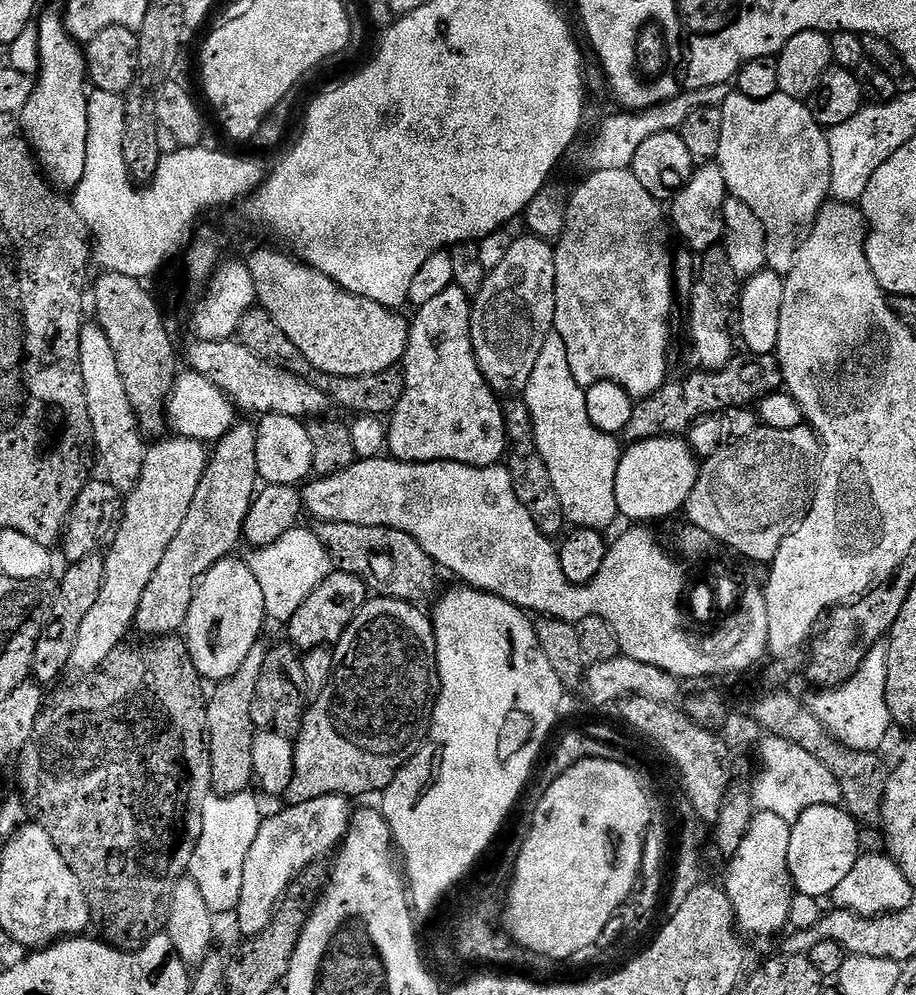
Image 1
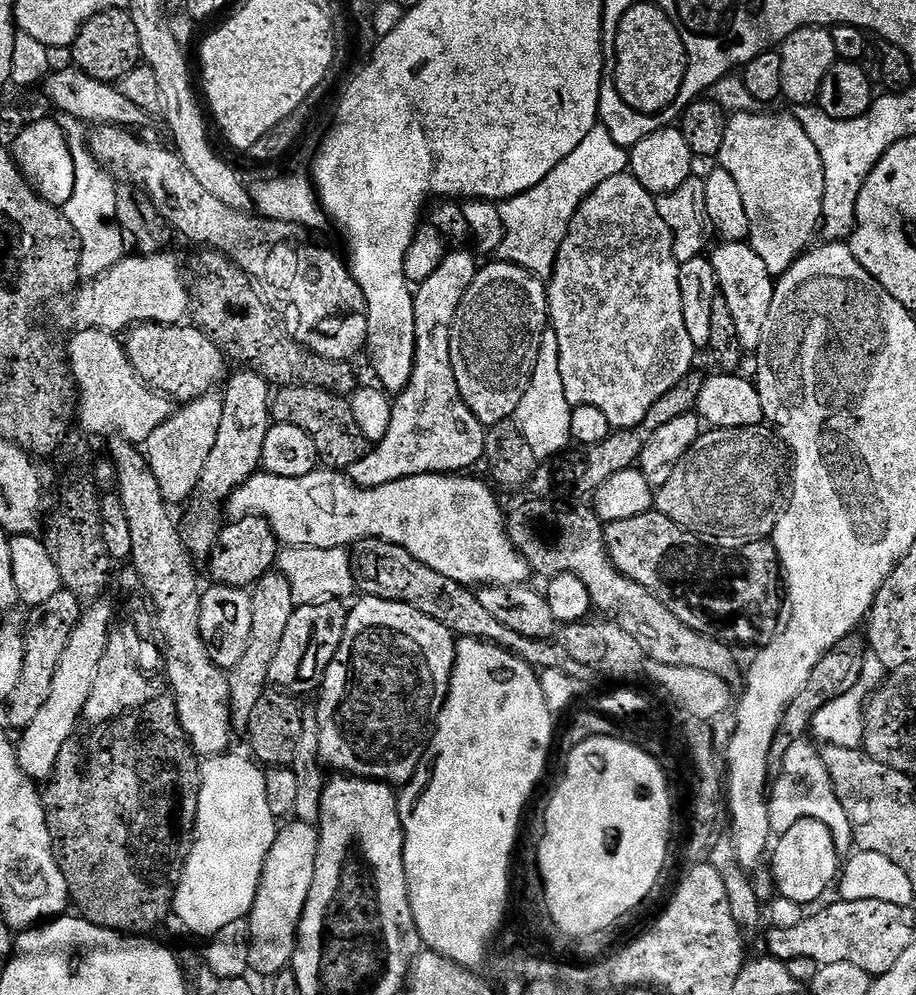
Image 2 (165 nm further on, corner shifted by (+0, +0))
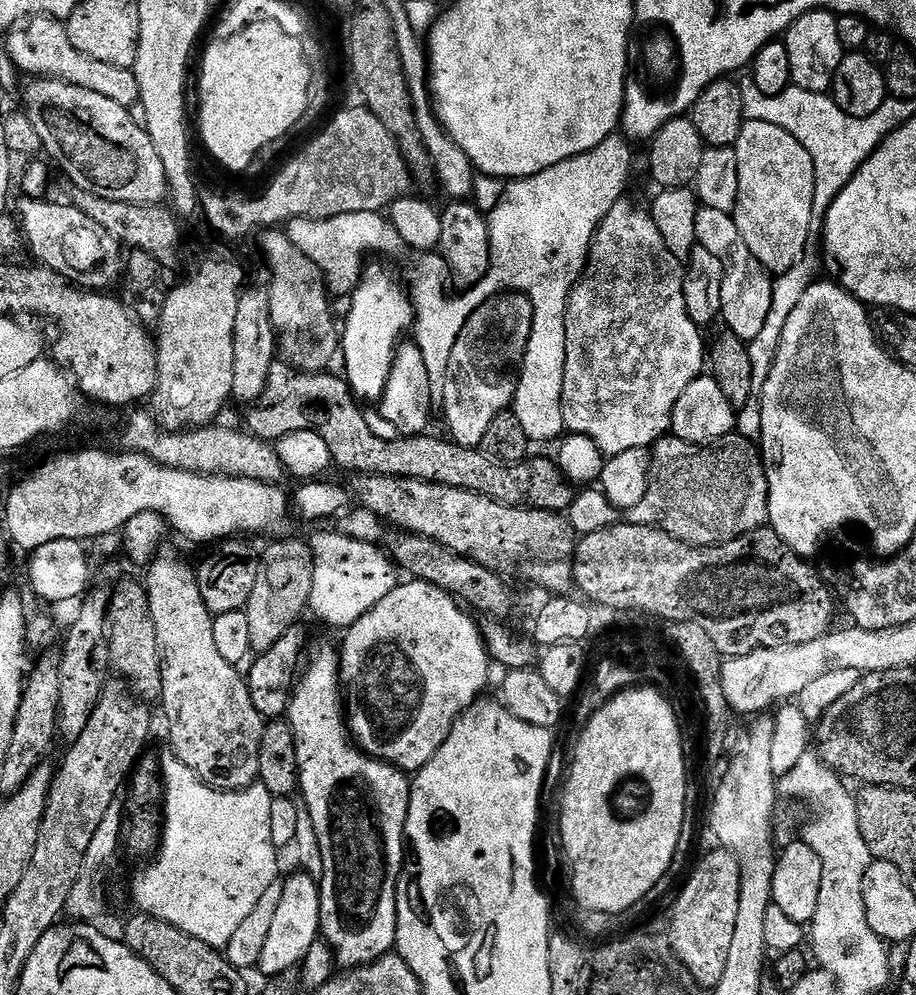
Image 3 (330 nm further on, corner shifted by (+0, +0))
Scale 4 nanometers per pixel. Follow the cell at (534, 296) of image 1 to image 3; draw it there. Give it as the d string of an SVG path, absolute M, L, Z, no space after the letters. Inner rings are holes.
M504 291L500 295L491 296L487 302L480 304L474 314L470 314L468 320L464 321L462 330L458 334L458 340L454 342L454 350L450 350L450 362L448 363L448 377L444 380L444 391L442 399L444 399L444 420L448 423L447 435L453 444L458 446L466 446L467 448L479 448L482 437L486 434L486 430L490 426L490 422L494 422L494 418L498 418L498 414L509 411L513 407L516 399L516 382L518 379L518 369L520 361L524 359L524 351L528 345L528 338L532 333L532 304L527 297L519 291Z

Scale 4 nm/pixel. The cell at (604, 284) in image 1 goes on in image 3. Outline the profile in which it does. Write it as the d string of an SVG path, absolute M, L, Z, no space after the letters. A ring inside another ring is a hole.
M621 198L613 208L605 214L592 240L586 267L587 274L576 280L568 298L568 309L564 325L566 326L566 370L562 382L562 418L565 429L569 433L577 432L583 436L591 436L592 441L600 447L605 457L617 456L626 450L635 448L651 449L656 441L669 435L672 426L672 411L682 398L682 390L690 386L700 377L706 368L706 342L700 337L701 325L696 324L686 314L686 298L684 297L684 268L681 261L670 254L662 234L658 234L658 226L654 226L654 218L647 207L639 208L631 204L628 198Z

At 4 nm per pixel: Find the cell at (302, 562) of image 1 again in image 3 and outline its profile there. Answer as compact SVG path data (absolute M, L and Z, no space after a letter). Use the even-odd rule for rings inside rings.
M343 531L316 532L310 539L312 550L312 585L308 608L324 624L347 630L369 612L386 594L398 587L398 569L387 555L376 549L375 543L355 540Z

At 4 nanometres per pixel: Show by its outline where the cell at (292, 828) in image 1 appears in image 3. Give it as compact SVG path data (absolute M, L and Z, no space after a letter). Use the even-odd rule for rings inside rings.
M301 870L294 871L289 880L282 883L282 902L274 913L274 923L270 926L270 934L266 938L266 946L262 946L262 958L258 972L264 978L281 974L282 970L300 966L310 953L310 946L320 936L320 886L319 883Z

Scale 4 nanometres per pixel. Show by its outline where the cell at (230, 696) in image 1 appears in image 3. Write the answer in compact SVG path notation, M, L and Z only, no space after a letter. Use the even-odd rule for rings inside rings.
M276 538L272 545L269 546L265 552L261 551L259 553L258 559L260 561L260 565L258 566L258 579L254 582L254 590L250 594L250 598L248 599L247 608L243 609L246 614L246 618L250 621L250 646L252 647L252 652L256 654L263 654L270 650L270 646L274 646L274 642L278 642L278 638L282 638L282 634L286 634L286 630L290 630L291 628L297 627L299 618L303 612L306 612L308 608L308 599L310 598L310 586L312 585L312 550L311 547L307 543L304 544L300 540L280 540L284 538Z

